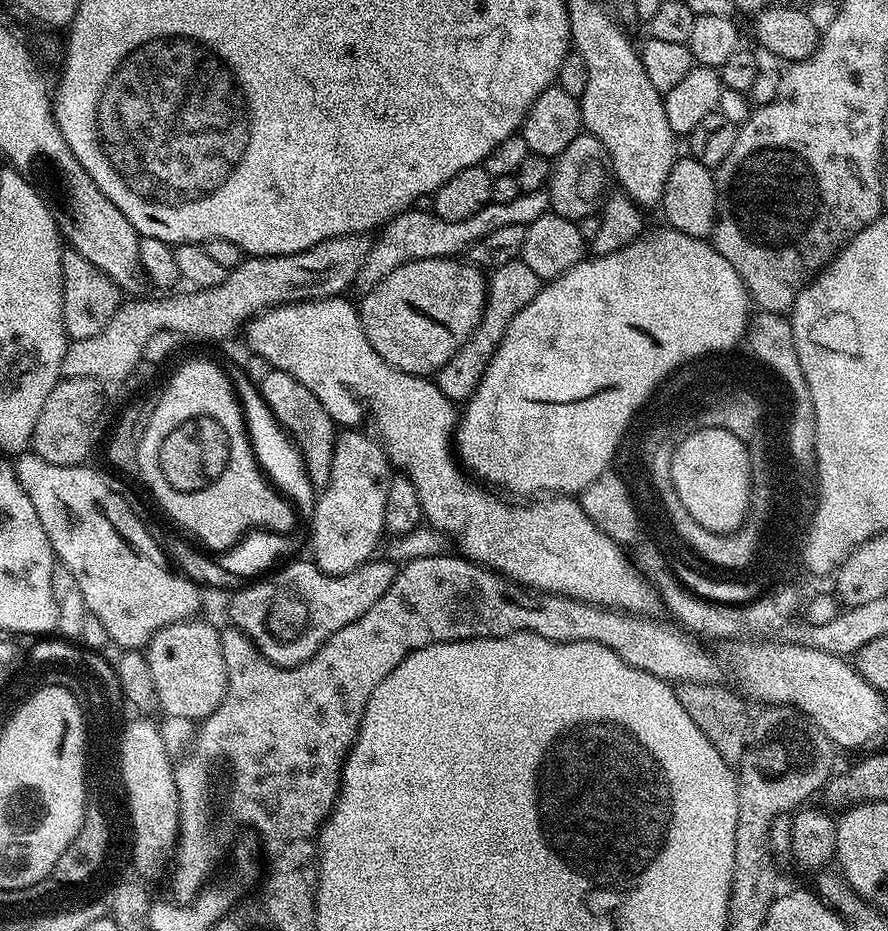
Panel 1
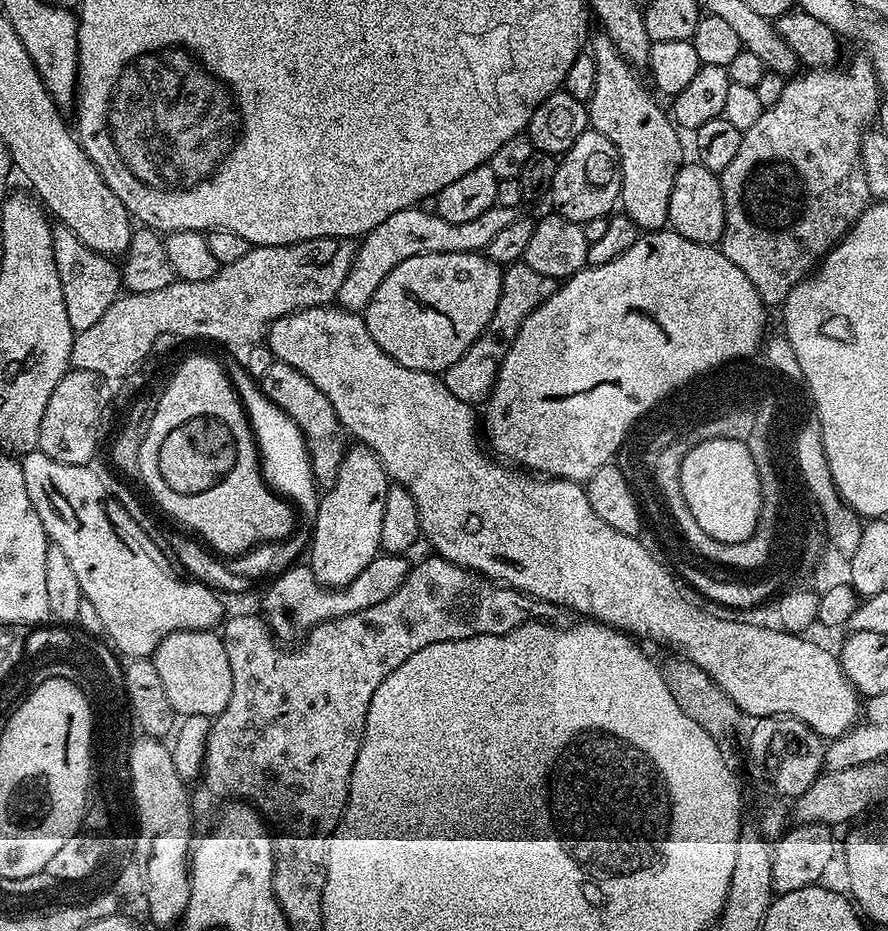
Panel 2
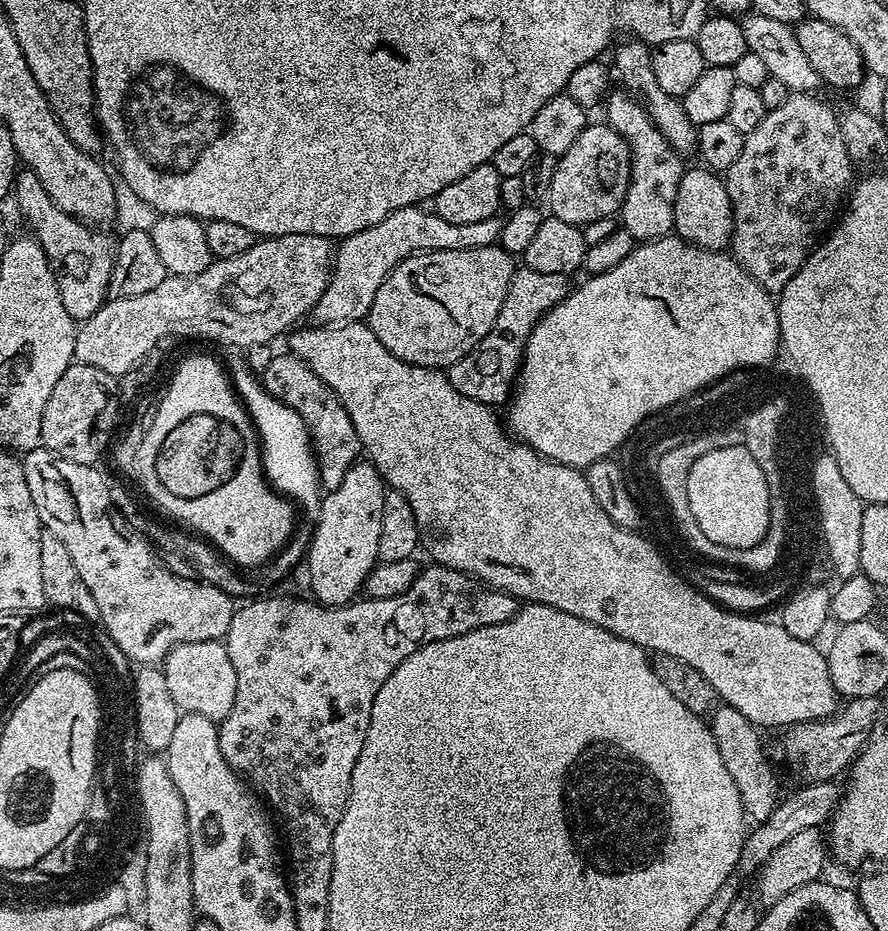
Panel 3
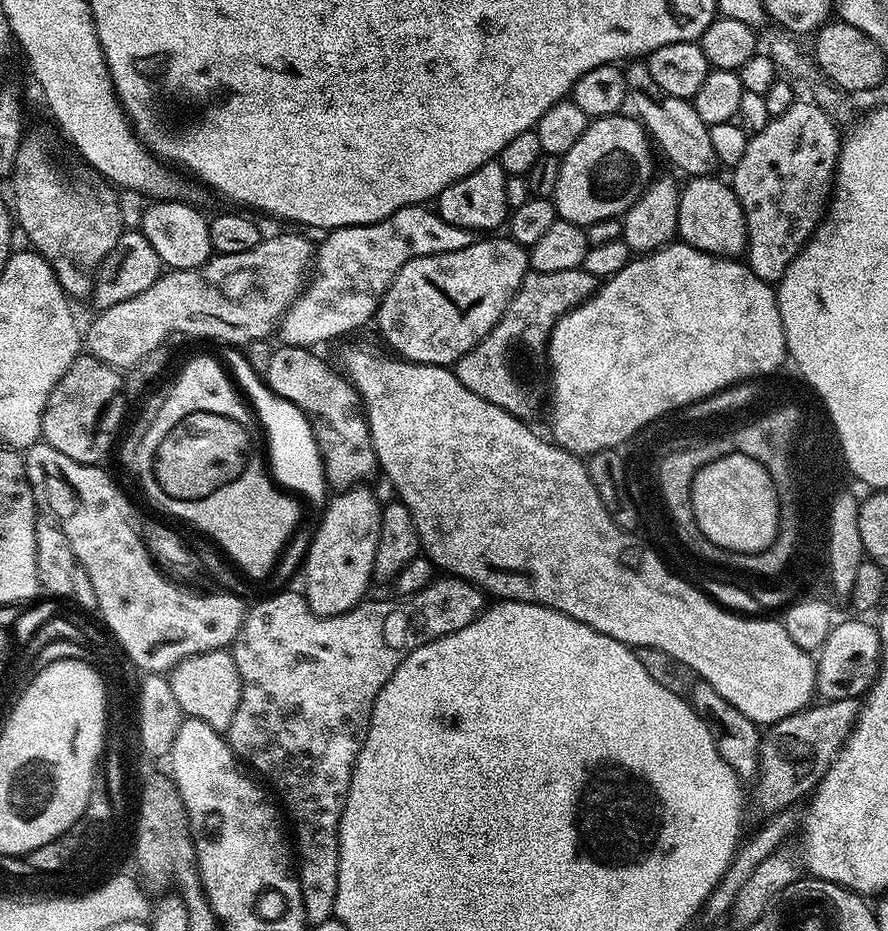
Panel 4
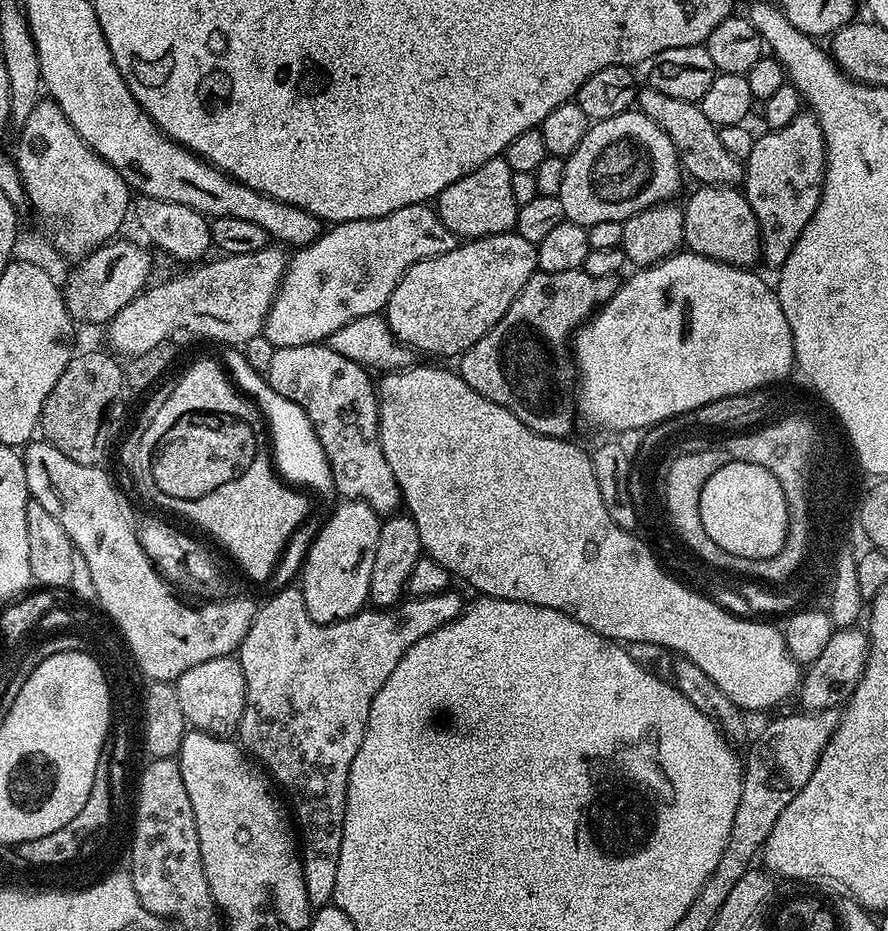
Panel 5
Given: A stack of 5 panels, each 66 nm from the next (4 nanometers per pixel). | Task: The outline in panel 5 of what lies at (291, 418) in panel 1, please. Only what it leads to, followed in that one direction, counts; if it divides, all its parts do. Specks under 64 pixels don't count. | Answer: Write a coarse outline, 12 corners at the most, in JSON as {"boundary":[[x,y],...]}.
{"boundary":[[327,343],[277,348],[266,377],[309,416],[334,486],[401,507],[369,369]]}

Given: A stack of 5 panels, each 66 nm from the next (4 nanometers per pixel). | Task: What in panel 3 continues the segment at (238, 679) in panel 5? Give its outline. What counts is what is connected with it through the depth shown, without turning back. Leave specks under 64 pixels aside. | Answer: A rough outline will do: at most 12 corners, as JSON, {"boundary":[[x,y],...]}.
{"boundary":[[219,640],[182,642],[162,671],[181,713],[217,722],[238,678]]}

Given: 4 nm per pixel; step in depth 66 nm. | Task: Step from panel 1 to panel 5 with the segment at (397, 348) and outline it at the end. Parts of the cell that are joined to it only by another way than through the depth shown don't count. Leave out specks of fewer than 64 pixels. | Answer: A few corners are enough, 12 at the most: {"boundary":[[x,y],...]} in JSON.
{"boundary":[[514,230],[406,270],[388,325],[459,358],[537,270]]}

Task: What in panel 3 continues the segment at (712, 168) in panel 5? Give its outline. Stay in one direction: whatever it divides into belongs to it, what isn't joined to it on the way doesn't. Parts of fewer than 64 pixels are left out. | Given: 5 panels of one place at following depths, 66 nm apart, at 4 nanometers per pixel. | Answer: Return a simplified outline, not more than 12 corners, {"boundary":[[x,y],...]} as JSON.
{"boundary":[[635,38],[616,48],[614,76],[681,154],[696,152],[697,125],[652,69]]}

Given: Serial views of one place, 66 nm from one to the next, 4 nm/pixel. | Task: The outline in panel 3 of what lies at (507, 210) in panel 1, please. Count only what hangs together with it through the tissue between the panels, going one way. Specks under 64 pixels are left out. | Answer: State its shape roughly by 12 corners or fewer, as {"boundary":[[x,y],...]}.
{"boundary":[[394,210],[339,241],[317,325],[363,321],[406,258],[499,241],[499,215]]}

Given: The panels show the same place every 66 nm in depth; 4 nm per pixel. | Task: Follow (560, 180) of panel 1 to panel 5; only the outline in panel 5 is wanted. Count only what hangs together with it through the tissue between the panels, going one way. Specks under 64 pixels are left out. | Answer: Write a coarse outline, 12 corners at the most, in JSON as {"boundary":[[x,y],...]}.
{"boundary":[[597,120],[564,161],[564,219],[629,220],[680,192],[662,126]]}

